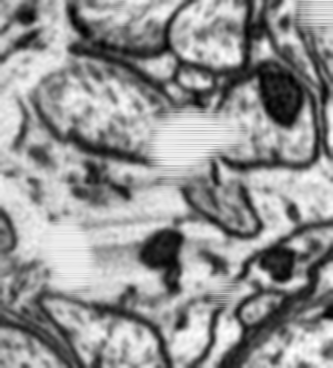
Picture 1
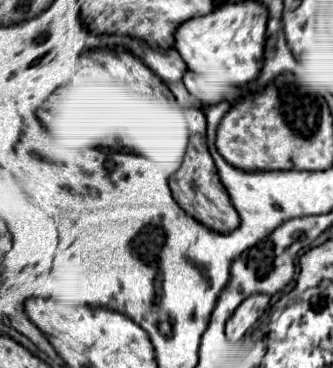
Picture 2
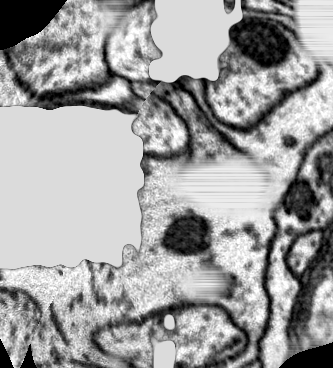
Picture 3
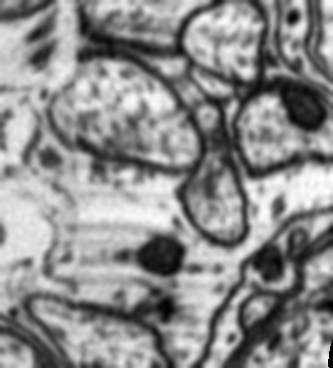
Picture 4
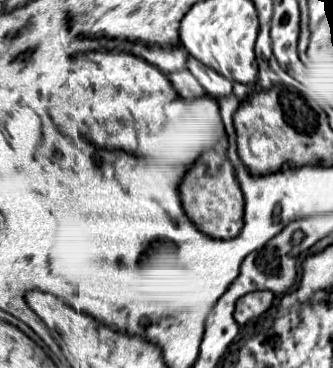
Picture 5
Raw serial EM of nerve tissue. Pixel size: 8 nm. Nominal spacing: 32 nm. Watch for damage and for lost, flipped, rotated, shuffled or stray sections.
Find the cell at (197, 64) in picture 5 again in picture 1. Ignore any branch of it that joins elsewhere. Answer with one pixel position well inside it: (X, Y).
(201, 81)

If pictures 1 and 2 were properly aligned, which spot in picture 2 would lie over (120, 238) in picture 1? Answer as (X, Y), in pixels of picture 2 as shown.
(108, 230)

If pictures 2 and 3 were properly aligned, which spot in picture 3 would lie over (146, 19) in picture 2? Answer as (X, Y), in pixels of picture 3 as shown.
(81, 66)

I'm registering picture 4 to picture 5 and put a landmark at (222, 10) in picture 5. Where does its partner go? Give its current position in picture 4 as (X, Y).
(227, 18)

